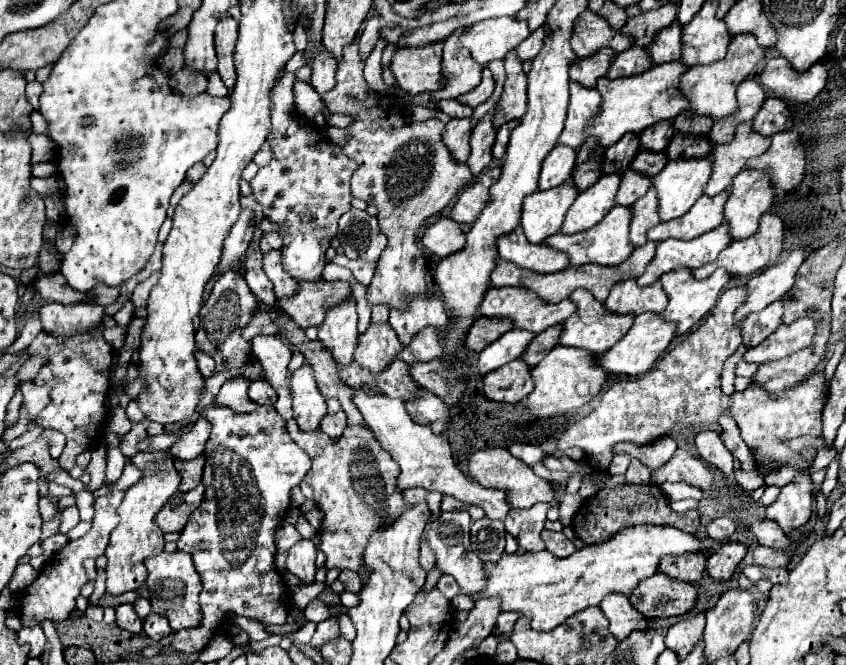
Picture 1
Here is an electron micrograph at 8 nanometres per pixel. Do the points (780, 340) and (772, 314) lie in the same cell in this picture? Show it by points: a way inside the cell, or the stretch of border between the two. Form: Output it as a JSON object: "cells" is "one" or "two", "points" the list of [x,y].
{"cells":"two","points":[[749,347],[760,345],[768,336],[770,336],[770,334],[772,334],[772,332],[775,332],[783,323]]}

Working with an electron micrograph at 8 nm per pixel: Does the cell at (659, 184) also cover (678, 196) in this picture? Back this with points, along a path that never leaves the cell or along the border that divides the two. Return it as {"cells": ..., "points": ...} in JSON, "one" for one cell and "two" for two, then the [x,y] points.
{"cells":"one","points":[[669,187]]}

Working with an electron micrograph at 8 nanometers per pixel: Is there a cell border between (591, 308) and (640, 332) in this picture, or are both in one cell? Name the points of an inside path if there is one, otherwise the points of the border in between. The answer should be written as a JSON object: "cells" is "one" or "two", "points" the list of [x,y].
{"cells":"two","points":[[598,356],[608,351],[626,335],[626,332],[632,327],[635,315]]}

